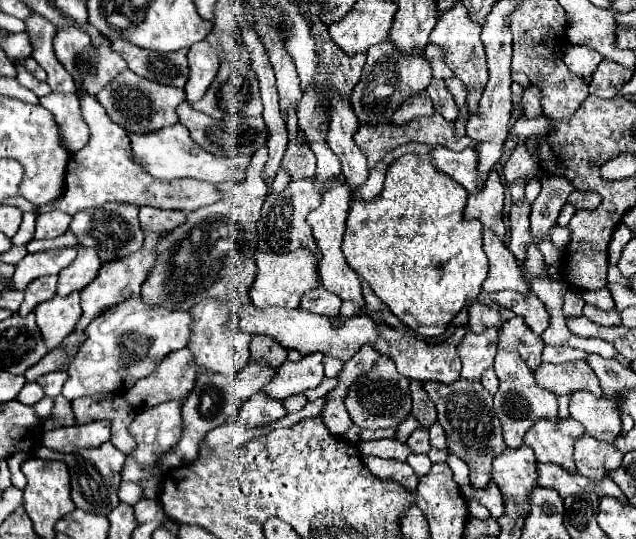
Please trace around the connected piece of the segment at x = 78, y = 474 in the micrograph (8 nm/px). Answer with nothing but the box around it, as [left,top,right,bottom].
[37,442,125,516]

